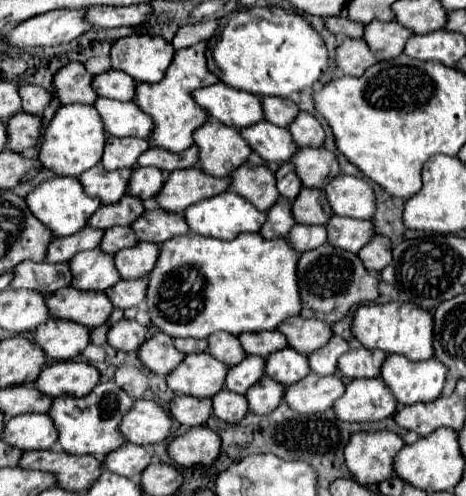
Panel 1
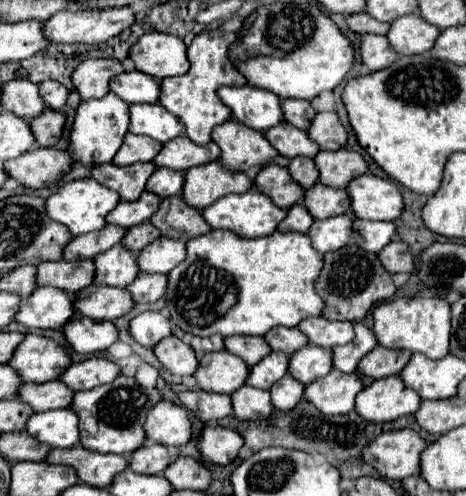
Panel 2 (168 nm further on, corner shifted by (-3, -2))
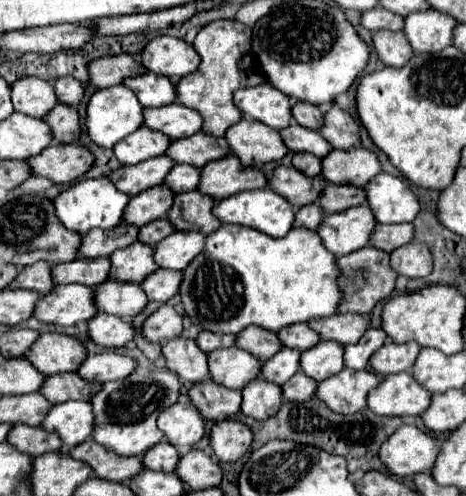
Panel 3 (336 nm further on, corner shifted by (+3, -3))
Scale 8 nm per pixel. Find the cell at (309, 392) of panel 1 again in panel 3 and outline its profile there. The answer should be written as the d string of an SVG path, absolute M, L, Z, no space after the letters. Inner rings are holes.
M342 369L338 375L318 383L316 397L320 397L332 411L350 415L366 407L368 393L378 385L380 379L374 371Z

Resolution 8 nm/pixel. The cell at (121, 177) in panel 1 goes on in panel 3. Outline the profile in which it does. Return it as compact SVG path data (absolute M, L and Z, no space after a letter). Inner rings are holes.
M160 155L160 157L152 157L148 161L142 161L138 165L132 167L122 167L118 171L114 171L110 175L110 179L114 179L114 185L120 191L126 191L130 197L142 193L144 189L150 189L154 185L162 185L164 177L168 175L168 171L174 167L174 159Z

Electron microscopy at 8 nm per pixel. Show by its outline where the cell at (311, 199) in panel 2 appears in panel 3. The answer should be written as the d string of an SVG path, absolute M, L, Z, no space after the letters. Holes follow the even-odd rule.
M326 183L322 197L318 203L324 207L324 213L338 213L354 205L364 205L366 203L366 191L362 187L352 187L352 185L334 185Z

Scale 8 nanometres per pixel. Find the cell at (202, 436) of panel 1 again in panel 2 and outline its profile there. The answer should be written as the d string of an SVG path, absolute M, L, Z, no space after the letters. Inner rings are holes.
M206 426L196 442L196 448L204 462L226 466L238 456L242 444L244 442L238 432L222 426Z

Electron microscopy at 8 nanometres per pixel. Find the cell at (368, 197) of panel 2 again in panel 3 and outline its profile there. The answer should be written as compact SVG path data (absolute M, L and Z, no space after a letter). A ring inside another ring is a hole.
M390 173L376 175L368 185L368 205L378 223L404 223L414 221L420 213L420 201L410 185Z

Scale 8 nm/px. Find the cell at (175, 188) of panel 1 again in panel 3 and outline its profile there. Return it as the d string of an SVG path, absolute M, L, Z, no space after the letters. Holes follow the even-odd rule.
M226 155L218 161L210 161L202 169L202 183L198 185L198 191L220 201L240 191L262 189L266 185L268 177L260 169L244 167L236 155Z

